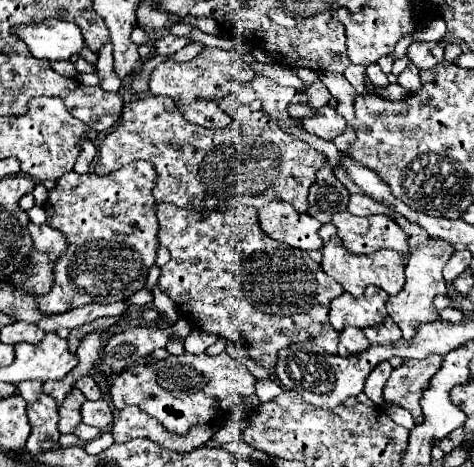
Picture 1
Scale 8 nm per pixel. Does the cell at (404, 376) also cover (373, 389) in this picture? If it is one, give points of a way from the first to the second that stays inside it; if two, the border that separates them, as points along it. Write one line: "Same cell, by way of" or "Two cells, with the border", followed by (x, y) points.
Two cells, with the border (384, 404), (383, 389), (385, 388), (386, 382), (389, 380), (389, 377), (391, 376), (393, 369)

